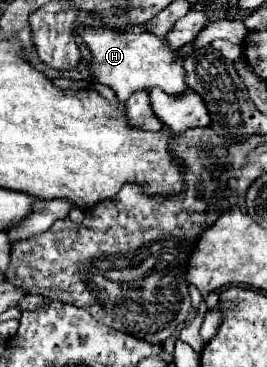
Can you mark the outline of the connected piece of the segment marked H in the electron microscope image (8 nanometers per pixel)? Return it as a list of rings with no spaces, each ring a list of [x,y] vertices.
[[[81,27],[79,29],[83,41],[93,53],[93,73],[95,81],[109,85],[119,101],[127,101],[135,91],[145,91],[159,87],[167,95],[179,97],[189,91],[185,81],[185,67],[179,51],[171,49],[165,39],[153,33],[121,33],[111,31],[107,27]]]

